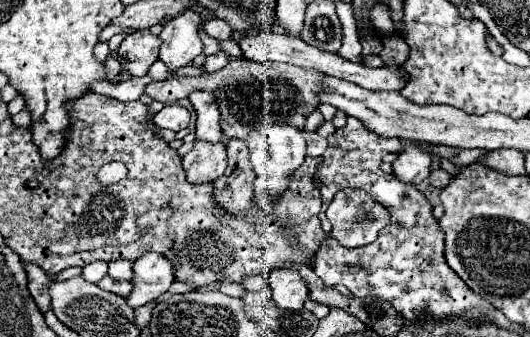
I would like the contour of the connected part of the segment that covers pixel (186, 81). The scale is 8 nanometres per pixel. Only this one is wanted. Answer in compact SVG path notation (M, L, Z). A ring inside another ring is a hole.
M233 59L227 67L215 73L203 73L199 77L173 77L165 81L153 81L145 87L145 93L165 105L177 103L189 97L193 91L213 93L221 111L221 129L229 139L245 139L249 131L259 123L285 123L297 127L305 139L311 139L305 131L307 117L315 111L315 83L319 83L319 73L311 69L291 67L285 63L255 63L251 59Z

